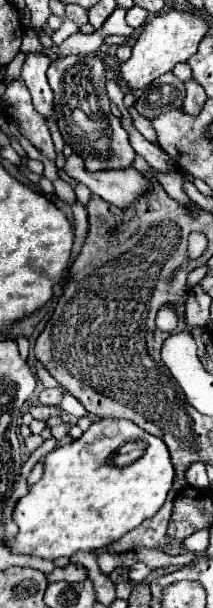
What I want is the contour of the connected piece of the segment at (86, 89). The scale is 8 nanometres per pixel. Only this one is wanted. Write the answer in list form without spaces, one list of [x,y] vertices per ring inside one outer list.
[[[97,55],[61,57],[49,65],[47,79],[49,79],[49,85],[55,95],[53,103],[55,103],[55,117],[59,123],[59,131],[61,131],[65,143],[71,145],[77,155],[83,155],[83,161],[87,163],[87,167],[91,167],[91,171],[99,171],[99,167],[111,167],[111,169],[131,167],[135,151],[129,145],[129,135],[121,127],[121,121],[111,113],[111,101],[107,97],[107,89],[105,89],[105,63]]]

